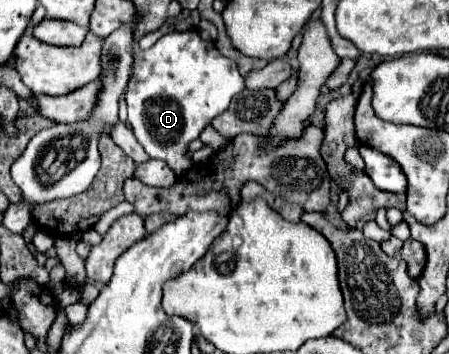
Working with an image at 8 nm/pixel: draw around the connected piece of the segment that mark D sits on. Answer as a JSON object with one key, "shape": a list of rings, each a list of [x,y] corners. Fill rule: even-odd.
{"shape":[[[172,30],[152,48],[134,52],[134,78],[128,84],[128,120],[136,140],[148,156],[164,160],[176,176],[192,166],[188,144],[206,124],[222,114],[230,100],[244,88],[236,62],[220,56],[214,42],[202,40],[196,30]]]}

